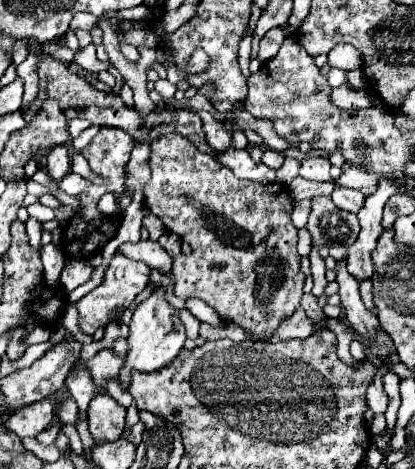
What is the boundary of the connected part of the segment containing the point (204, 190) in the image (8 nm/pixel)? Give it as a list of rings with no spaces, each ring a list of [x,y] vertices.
[[[179,133],[161,135],[151,143],[149,169],[151,179],[143,187],[149,211],[163,221],[167,231],[181,235],[193,249],[191,255],[181,255],[173,261],[175,295],[183,299],[203,299],[223,321],[243,327],[255,341],[273,337],[279,325],[299,307],[305,285],[301,257],[297,253],[297,227],[291,223],[293,199],[287,187],[281,183],[263,185],[249,179],[237,179],[229,167],[221,165],[211,155],[199,153],[197,147]]]

